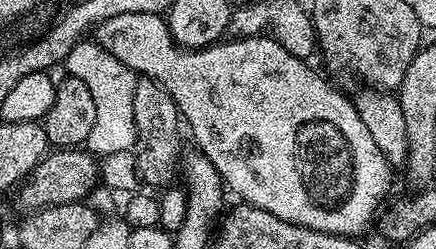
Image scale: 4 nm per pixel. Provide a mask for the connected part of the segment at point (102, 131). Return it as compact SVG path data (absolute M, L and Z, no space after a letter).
M89 38L81 40L67 54L63 61L63 68L66 68L64 71L68 75L79 78L79 82L83 82L83 86L87 86L87 90L91 90L91 98L95 98L95 126L91 126L91 134L85 139L84 147L98 158L104 158L119 152L133 152L136 146L134 97L139 79L137 73L127 66L123 66L123 62L119 62L119 58L115 58L115 54L107 51L102 44L98 44Z

